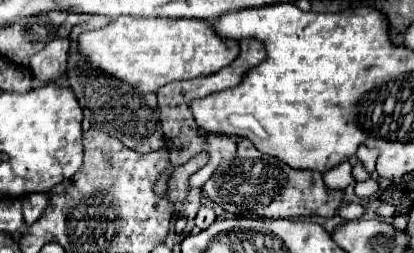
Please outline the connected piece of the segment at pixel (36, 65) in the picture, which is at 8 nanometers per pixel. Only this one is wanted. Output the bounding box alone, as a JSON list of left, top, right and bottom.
[29,38,69,84]

